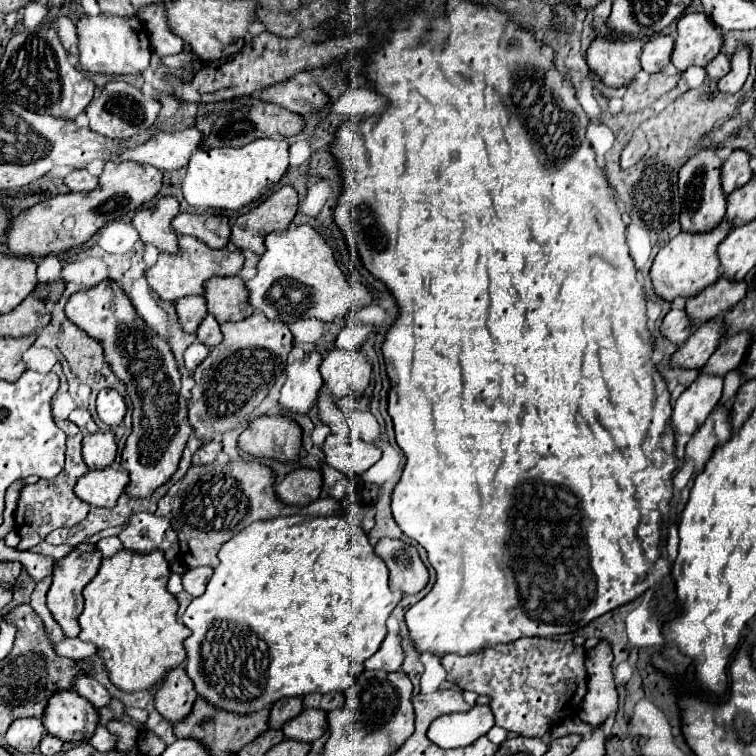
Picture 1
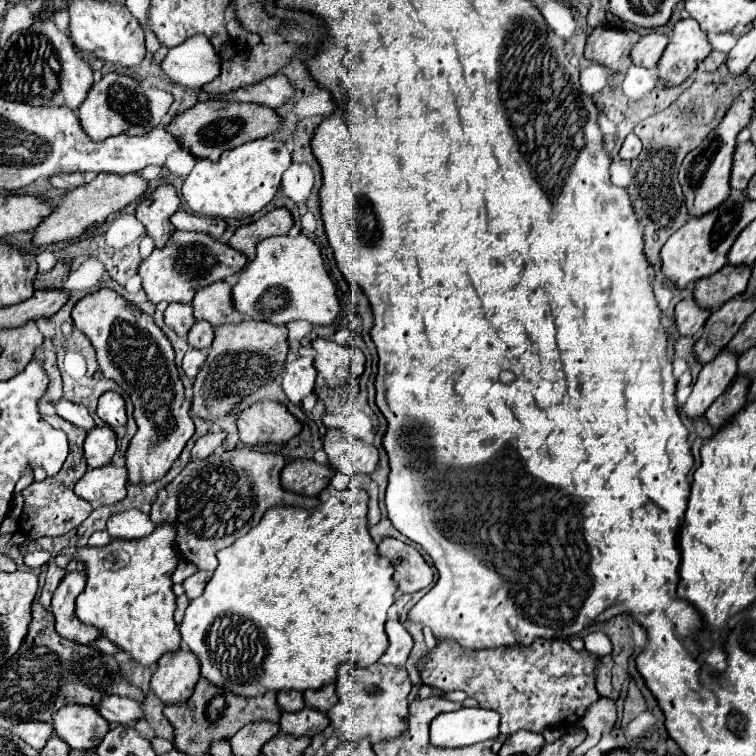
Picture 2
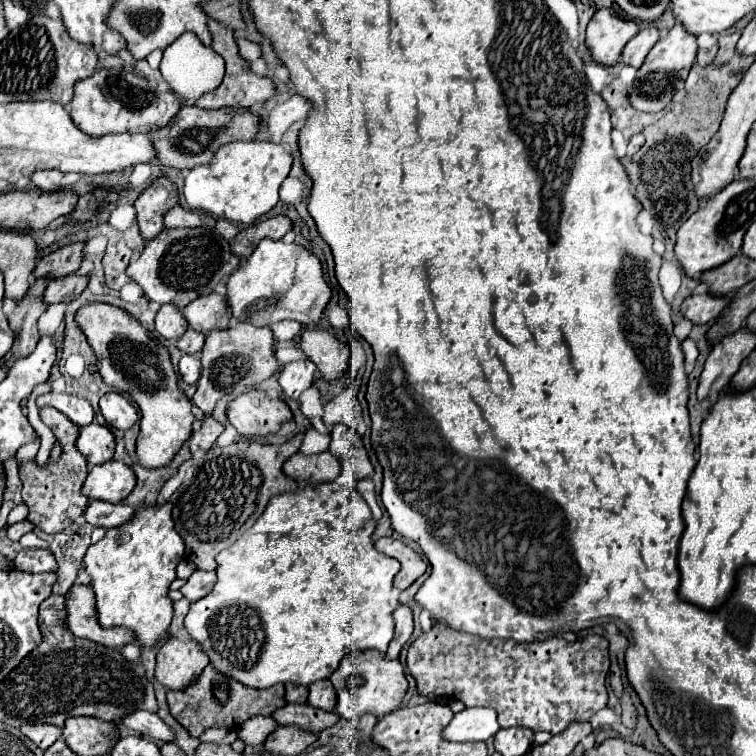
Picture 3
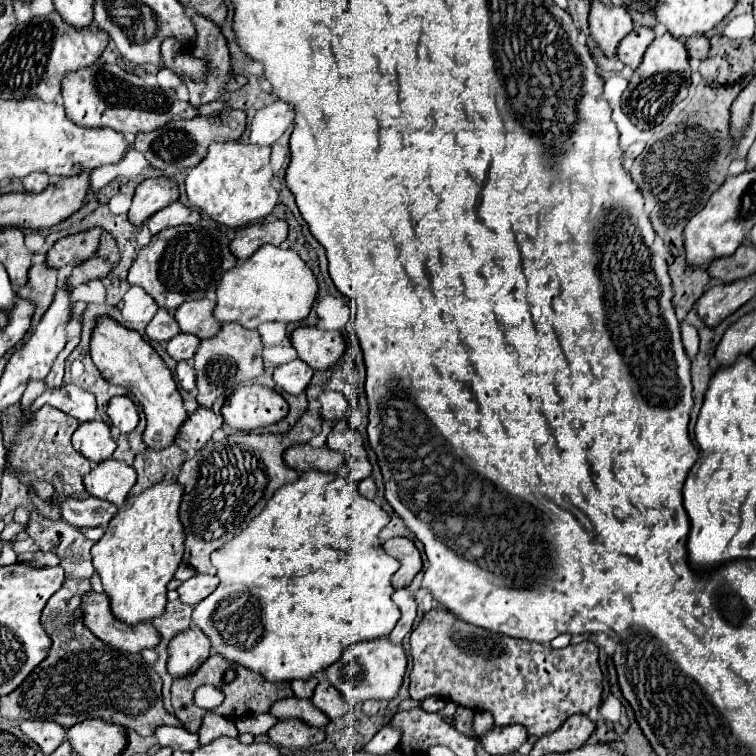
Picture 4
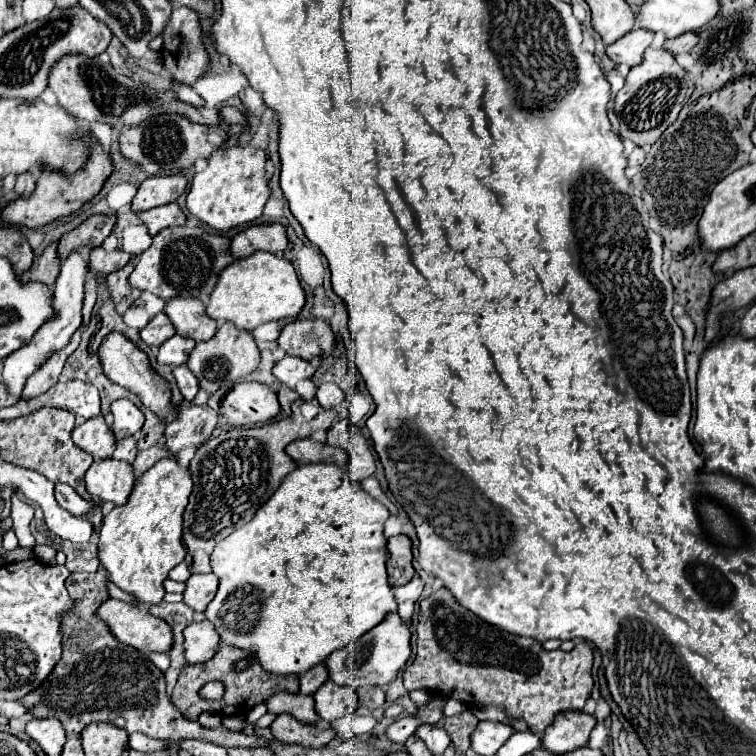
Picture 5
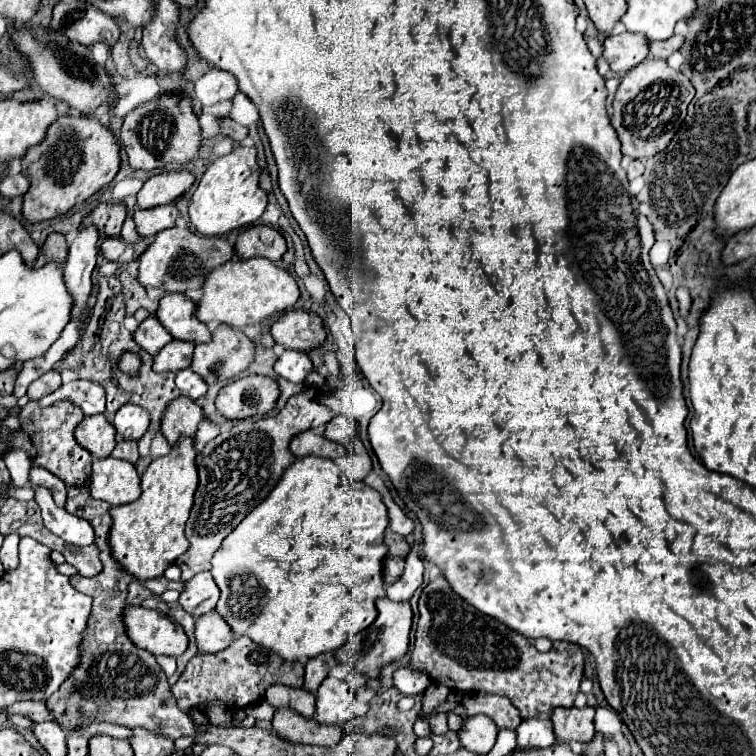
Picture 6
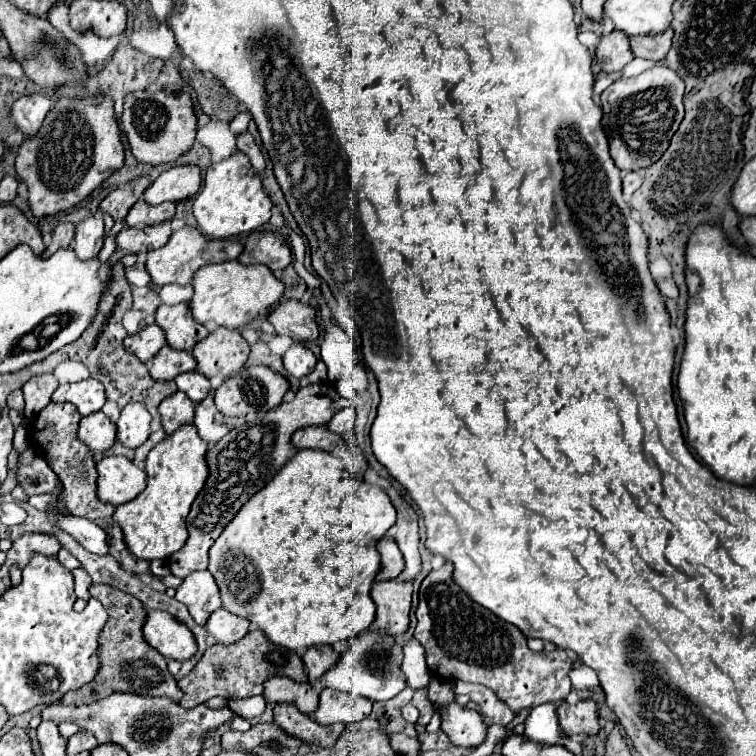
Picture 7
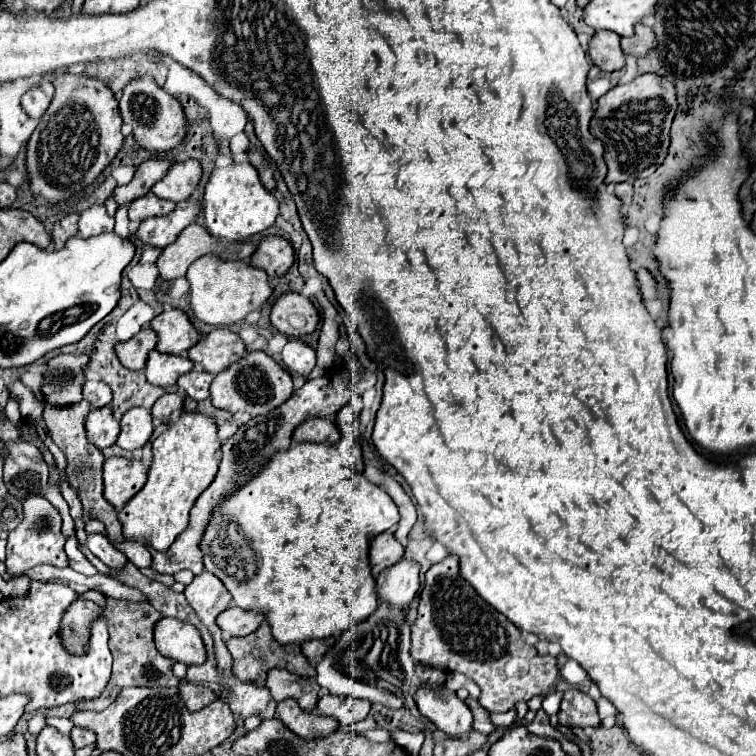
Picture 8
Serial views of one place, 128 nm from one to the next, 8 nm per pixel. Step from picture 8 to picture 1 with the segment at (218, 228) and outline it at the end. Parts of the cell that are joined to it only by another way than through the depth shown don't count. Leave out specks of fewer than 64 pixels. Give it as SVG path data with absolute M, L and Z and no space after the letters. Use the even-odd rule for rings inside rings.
M258 138L242 148L198 148L182 180L184 200L200 210L242 210L268 194L288 170L288 142L284 138Z

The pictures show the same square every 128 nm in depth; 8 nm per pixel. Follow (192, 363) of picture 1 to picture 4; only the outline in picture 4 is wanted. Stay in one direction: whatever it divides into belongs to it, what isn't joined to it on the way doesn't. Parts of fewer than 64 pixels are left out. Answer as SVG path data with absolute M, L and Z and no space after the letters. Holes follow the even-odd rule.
M178 362L178 366L176 366L176 376L178 376L180 386L182 386L186 392L192 392L192 390L196 388L196 376L194 376L194 368L190 366L190 362Z

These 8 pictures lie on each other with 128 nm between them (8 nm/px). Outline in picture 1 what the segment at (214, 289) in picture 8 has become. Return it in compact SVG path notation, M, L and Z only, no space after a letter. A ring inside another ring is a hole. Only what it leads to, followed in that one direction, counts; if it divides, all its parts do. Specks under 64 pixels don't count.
M304 224L294 230L272 232L266 236L264 246L266 252L256 266L258 274L246 282L246 290L248 304L264 312L268 320L280 320L284 324L294 324L302 318L334 322L354 308L372 302L372 294L366 286L352 286L346 280L344 272L336 266L332 248L312 226Z

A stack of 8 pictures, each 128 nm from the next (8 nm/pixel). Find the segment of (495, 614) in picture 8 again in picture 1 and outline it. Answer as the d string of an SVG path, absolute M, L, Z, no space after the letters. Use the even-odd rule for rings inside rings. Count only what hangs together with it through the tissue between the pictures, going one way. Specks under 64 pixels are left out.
M536 636L536 638L520 638L510 644L498 644L478 654L468 654L468 656L448 654L442 658L442 666L446 668L448 682L454 682L462 690L470 690L490 698L488 706L496 716L496 726L522 736L542 738L556 722L578 714L580 702L588 692L588 674L586 674L584 658L586 658L586 650L582 646L576 646L572 640L554 640L554 638Z

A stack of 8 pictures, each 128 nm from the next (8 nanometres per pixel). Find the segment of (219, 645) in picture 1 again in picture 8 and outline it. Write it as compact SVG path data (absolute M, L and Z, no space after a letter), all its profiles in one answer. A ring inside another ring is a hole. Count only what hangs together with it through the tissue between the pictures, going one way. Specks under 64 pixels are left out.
M302 442L296 446L290 446L288 450L276 452L272 460L266 462L262 472L256 472L250 480L250 484L244 484L238 488L238 492L232 492L214 508L210 514L210 524L206 526L206 532L202 534L202 554L204 554L204 568L212 574L216 574L224 586L230 590L232 600L236 606L246 610L256 610L266 616L274 638L280 644L292 644L292 642L306 642L312 638L328 638L328 636L340 636L344 630L348 630L352 624L366 620L378 606L378 594L376 594L376 580L370 574L370 560L368 560L368 548L370 540L390 526L398 522L398 508L390 500L390 496L376 484L368 482L362 474L352 472L350 468L342 466L342 458L336 450L336 446L330 444L316 444L316 442Z

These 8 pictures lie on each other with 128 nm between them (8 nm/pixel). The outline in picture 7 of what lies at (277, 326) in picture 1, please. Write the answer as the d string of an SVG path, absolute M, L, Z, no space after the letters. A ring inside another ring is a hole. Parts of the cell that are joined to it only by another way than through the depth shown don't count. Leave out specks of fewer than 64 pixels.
M218 328L200 340L192 356L198 362L198 372L208 378L228 378L240 372L250 354L248 342L236 330Z

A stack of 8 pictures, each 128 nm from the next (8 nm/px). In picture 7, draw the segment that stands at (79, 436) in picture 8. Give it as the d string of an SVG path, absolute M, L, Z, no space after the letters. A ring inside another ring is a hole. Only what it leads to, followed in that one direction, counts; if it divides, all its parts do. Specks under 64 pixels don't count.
M50 402L42 412L38 412L34 416L34 420L30 422L28 430L30 430L30 438L32 438L32 446L38 446L38 450L42 454L46 454L46 458L52 460L52 470L58 474L58 478L64 484L64 494L62 500L68 506L68 510L74 516L86 518L94 524L98 524L100 528L104 528L104 532L108 534L108 544L110 544L110 554L128 570L134 574L142 574L148 572L148 562L146 560L134 560L134 556L130 556L130 550L126 548L126 542L122 540L122 528L118 528L118 524L112 520L114 514L114 506L112 504L104 504L98 500L96 496L96 464L92 458L90 448L78 440L78 422L80 422L80 412L76 410L74 404L64 402L64 404L56 404ZM124 556L126 556L126 564L124 564Z

